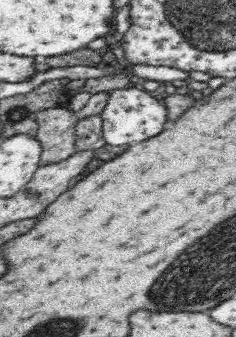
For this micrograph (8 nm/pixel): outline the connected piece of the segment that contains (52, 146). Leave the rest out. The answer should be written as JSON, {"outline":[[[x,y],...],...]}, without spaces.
{"outline":[[[54,107],[37,113],[36,136],[42,142],[40,165],[64,161],[76,153],[75,112],[64,107]]]}

